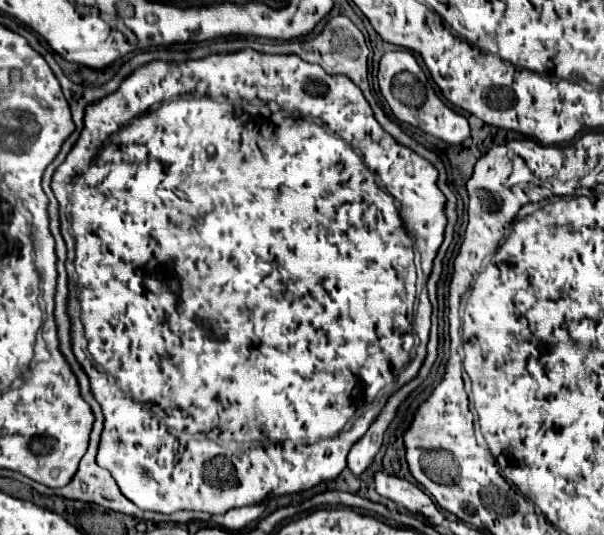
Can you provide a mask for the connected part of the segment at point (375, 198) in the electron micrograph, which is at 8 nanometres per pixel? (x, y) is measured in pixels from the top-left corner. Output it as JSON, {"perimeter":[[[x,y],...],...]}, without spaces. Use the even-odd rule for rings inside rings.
{"perimeter":[[[241,50],[241,52],[235,52],[235,54],[227,54],[227,56],[213,54],[213,56],[207,56],[207,58],[203,58],[203,60],[189,60],[189,62],[185,62],[185,64],[149,62],[149,64],[141,66],[139,70],[135,70],[135,72],[119,86],[119,90],[117,90],[115,94],[105,96],[103,100],[99,100],[97,104],[93,104],[93,106],[89,106],[89,108],[85,110],[85,130],[81,132],[81,138],[77,140],[77,144],[73,146],[73,150],[67,154],[65,162],[57,168],[55,176],[53,176],[53,182],[51,182],[51,188],[53,188],[55,198],[59,200],[59,208],[61,208],[61,234],[63,234],[63,238],[65,238],[69,258],[75,260],[73,270],[77,268],[79,286],[81,286],[81,306],[77,306],[77,312],[71,316],[71,336],[77,338],[77,340],[81,340],[79,334],[81,334],[81,328],[85,326],[85,336],[87,336],[87,340],[89,340],[89,352],[91,352],[91,356],[95,358],[95,362],[101,364],[103,370],[109,374],[109,376],[107,376],[107,374],[99,372],[97,366],[87,358],[87,352],[81,352],[81,342],[75,340],[75,344],[73,344],[75,358],[79,360],[79,364],[83,366],[83,370],[87,372],[87,376],[89,376],[89,380],[91,380],[91,390],[93,390],[93,394],[95,394],[95,398],[97,398],[97,402],[101,404],[103,414],[105,414],[105,428],[103,428],[103,434],[101,434],[97,464],[113,474],[113,478],[117,480],[121,492],[123,492],[133,504],[137,504],[141,510],[163,512],[163,514],[171,514],[171,512],[177,512],[177,510],[203,510],[203,512],[211,512],[211,514],[223,514],[223,512],[227,512],[229,508],[259,504],[259,502],[263,502],[263,500],[267,500],[267,498],[271,498],[271,496],[281,496],[281,494],[289,494],[289,492],[309,490],[309,488],[317,486],[317,484],[323,482],[323,480],[333,480],[333,478],[337,478],[337,476],[341,474],[341,470],[347,466],[347,452],[349,452],[349,448],[353,446],[355,440],[359,440],[359,438],[367,432],[371,420],[377,416],[379,408],[383,406],[385,398],[389,396],[389,394],[381,394],[381,398],[373,402],[373,398],[377,396],[377,392],[379,392],[383,386],[387,386],[397,374],[399,374],[399,376],[397,376],[397,382],[395,382],[393,390],[399,388],[399,386],[403,386],[405,382],[409,382],[409,380],[417,374],[419,366],[422,365],[426,358],[426,346],[431,327],[432,305],[428,298],[427,289],[425,288],[429,275],[423,275],[422,273],[427,272],[427,274],[429,274],[429,272],[431,272],[431,264],[433,264],[435,254],[437,254],[437,250],[439,250],[439,246],[441,246],[441,242],[443,242],[443,232],[445,232],[445,224],[447,224],[447,218],[445,218],[445,214],[443,214],[445,196],[443,196],[441,190],[437,188],[437,172],[435,172],[433,164],[431,164],[429,160],[417,156],[413,150],[401,146],[391,134],[387,134],[387,132],[379,126],[379,122],[373,118],[373,110],[371,110],[369,102],[365,102],[363,92],[361,92],[349,78],[345,78],[345,76],[329,76],[321,66],[303,62],[299,56],[271,56],[271,54],[259,54],[259,52],[255,52],[255,50]],[[103,142],[107,142],[107,144],[105,144],[101,156],[97,158],[97,162],[95,162],[87,172],[79,174],[81,166],[89,166],[89,164],[93,162],[93,158],[95,158],[95,154],[99,152],[99,146],[103,146]],[[375,176],[379,176],[379,178],[381,178],[381,184],[387,188],[387,192],[389,192],[391,196],[395,196],[395,200],[399,200],[399,204],[401,204],[401,216],[399,216],[399,212],[397,212],[397,208],[395,208],[393,198],[377,184]],[[67,198],[71,198],[71,206],[69,206],[69,210],[71,210],[71,226],[69,226],[69,216],[67,216],[67,204],[69,204]],[[399,218],[403,218],[407,230],[403,228],[403,222],[399,222]],[[415,266],[417,273],[416,288],[419,296],[413,328],[418,345],[415,358],[409,360],[407,338],[409,338],[409,334],[411,334],[411,320],[413,320]],[[169,330],[171,330],[171,334],[175,332],[175,338],[171,340],[171,346],[165,344],[167,338],[169,338]],[[117,384],[119,384],[119,386],[127,386],[131,394],[123,392]],[[177,432],[197,434],[193,440],[201,440],[203,446],[189,446],[189,444],[195,444],[195,442],[185,442],[185,444],[181,444]],[[229,442],[237,446],[237,448],[235,448],[235,450],[237,450],[235,454],[233,454],[233,450],[231,450],[229,446],[223,446],[223,444],[229,444]]]}

